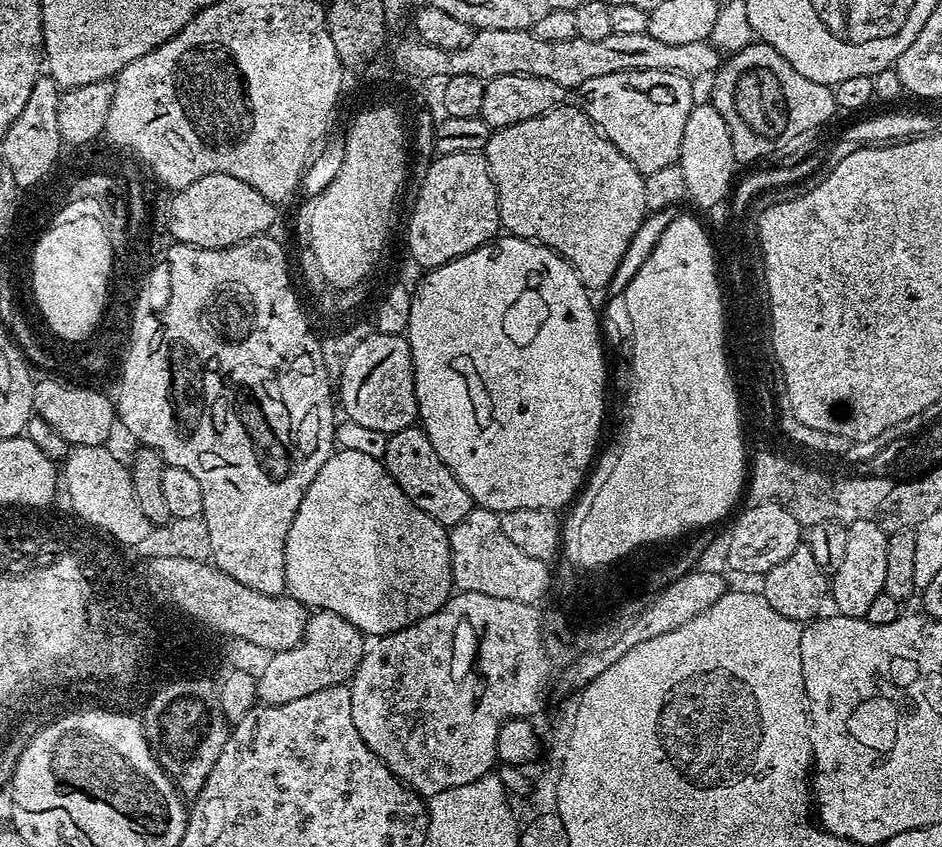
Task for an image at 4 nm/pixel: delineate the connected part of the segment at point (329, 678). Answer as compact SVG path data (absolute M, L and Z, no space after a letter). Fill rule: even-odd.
M313 611L308 617L307 633L300 644L290 650L271 653L267 657L264 669L256 676L256 699L261 704L281 704L294 702L294 698L306 698L306 694L318 694L318 690L347 685L356 673L358 662L364 656L365 647L364 633L359 632L351 622L343 620L333 612Z

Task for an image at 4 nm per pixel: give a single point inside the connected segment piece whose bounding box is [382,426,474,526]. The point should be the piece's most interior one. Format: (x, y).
(410, 458)

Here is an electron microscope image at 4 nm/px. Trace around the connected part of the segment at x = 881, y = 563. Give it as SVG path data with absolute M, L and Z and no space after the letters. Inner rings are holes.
M875 519L854 521L848 525L846 555L836 572L830 576L830 604L842 616L867 617L874 598L884 591L886 582L886 542L888 534Z

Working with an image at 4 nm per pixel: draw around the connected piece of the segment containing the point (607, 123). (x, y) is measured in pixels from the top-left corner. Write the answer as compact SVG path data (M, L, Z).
M630 70L618 74L602 74L602 78L590 78L590 82L582 82L578 90L579 103L592 123L604 133L610 143L644 176L654 174L654 170L662 170L665 166L677 163L682 150L682 130L686 130L686 118L690 118L690 110L694 103L692 97L693 81L687 76L666 70Z

